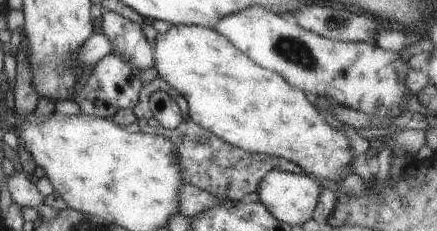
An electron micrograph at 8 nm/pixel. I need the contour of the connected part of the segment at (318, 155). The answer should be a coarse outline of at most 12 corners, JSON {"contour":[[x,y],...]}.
{"contour":[[214,29],[156,33],[152,67],[229,145],[334,182],[355,157],[314,97]]}

